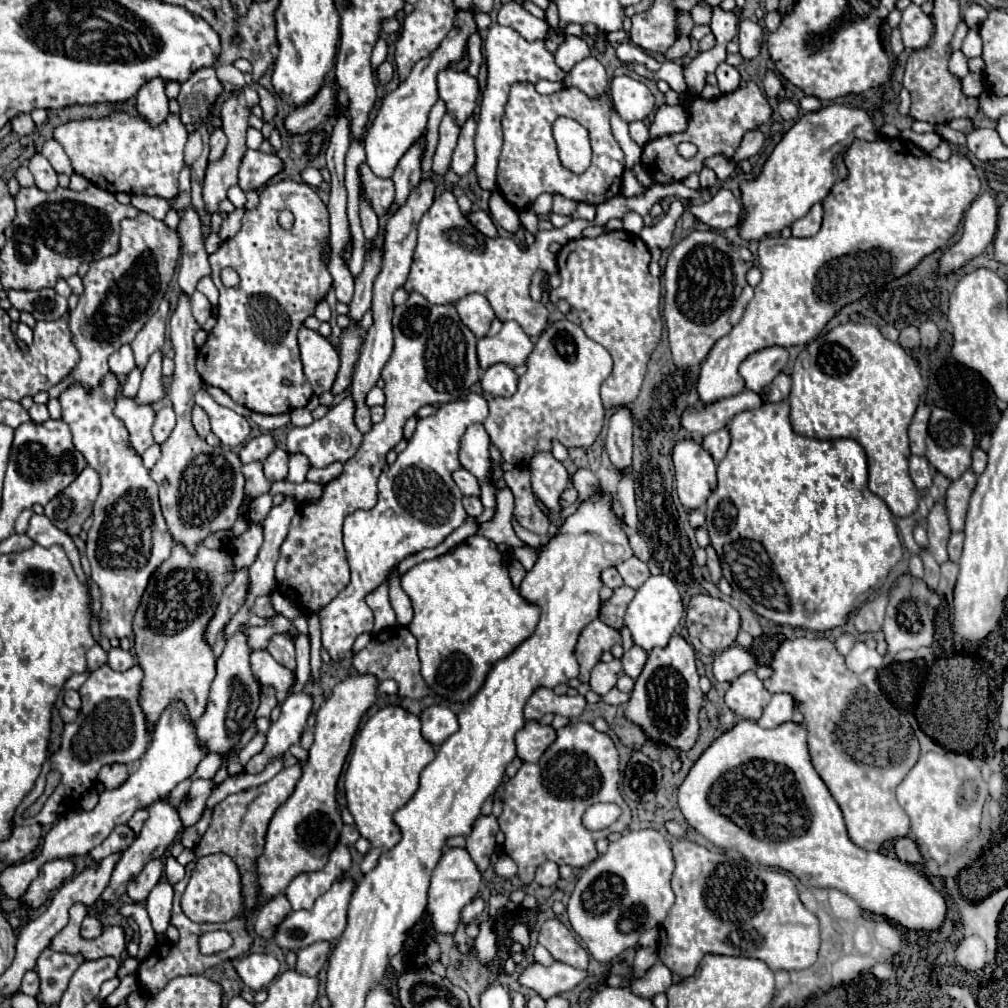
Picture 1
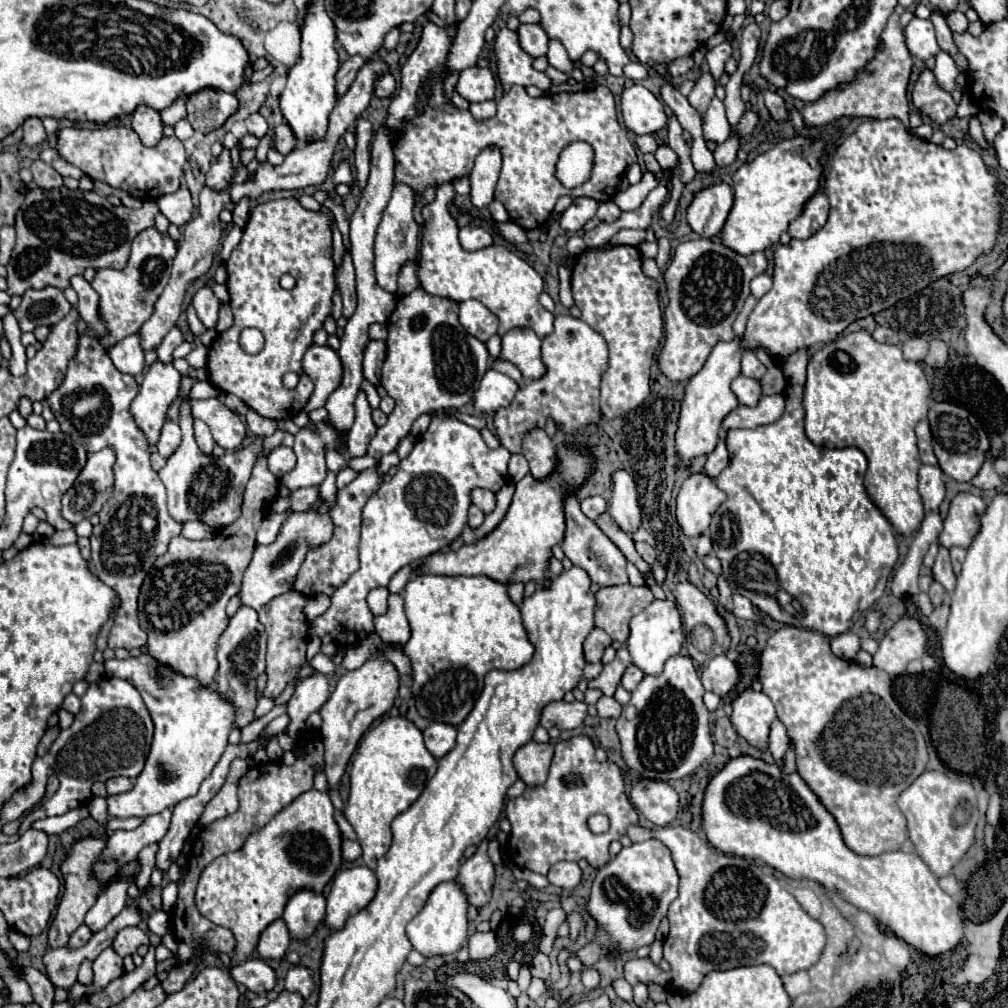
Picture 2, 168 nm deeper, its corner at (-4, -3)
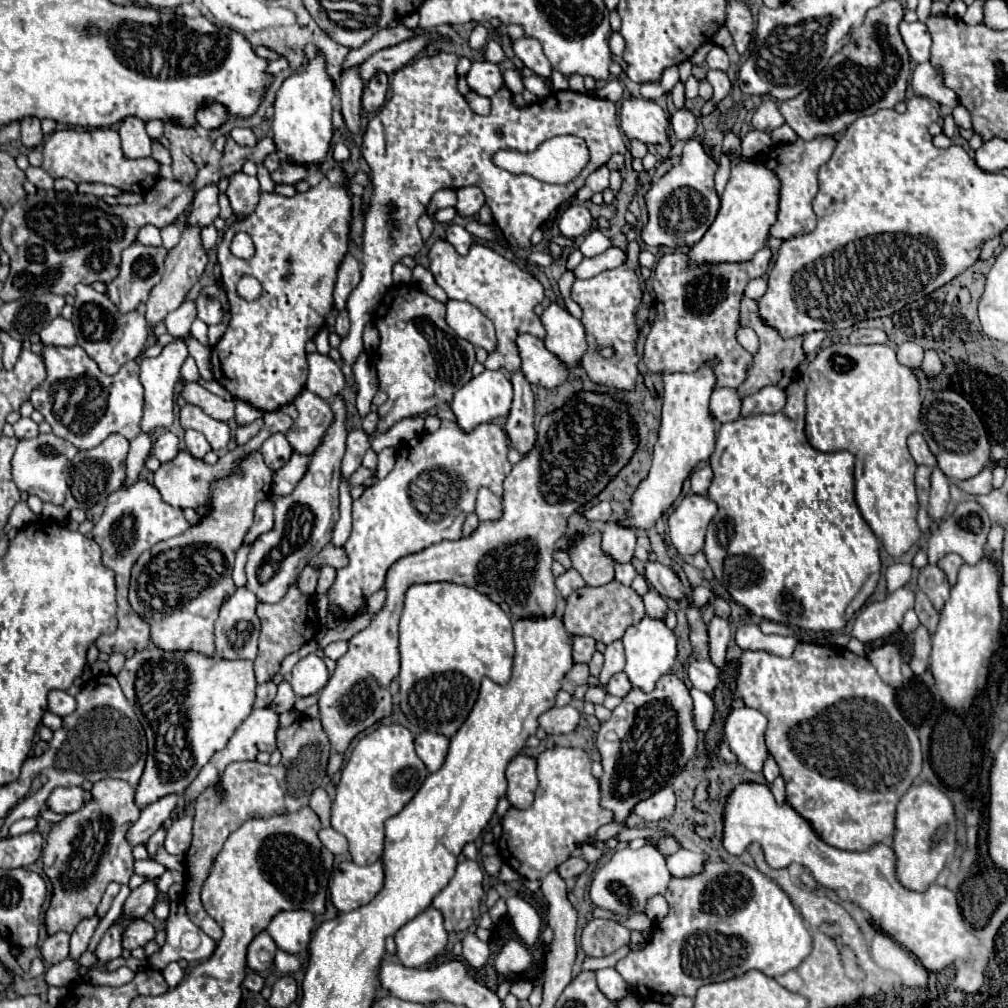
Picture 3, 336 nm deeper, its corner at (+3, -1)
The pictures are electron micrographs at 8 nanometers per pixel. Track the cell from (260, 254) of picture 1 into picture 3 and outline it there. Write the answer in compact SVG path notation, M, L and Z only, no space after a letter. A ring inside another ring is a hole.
M332 169L326 173L324 181L306 193L296 193L294 197L262 193L256 211L244 221L236 221L226 229L222 243L218 245L218 261L222 267L222 287L230 301L232 319L222 339L212 347L210 367L214 379L234 399L242 399L260 411L278 411L302 393L308 373L304 347L324 325L324 317L334 305L332 291L336 283L336 267L348 251L350 205L352 203L344 185L344 173L340 169ZM238 231L246 231L252 237L256 247L254 257L238 259L230 253L230 241ZM246 275L252 275L262 283L264 293L256 301L246 301L236 293L236 283Z

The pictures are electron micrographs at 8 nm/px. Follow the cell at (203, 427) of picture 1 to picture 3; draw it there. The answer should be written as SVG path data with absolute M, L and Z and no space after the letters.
M188 429L184 441L186 441L186 449L188 449L194 457L198 457L198 459L202 459L202 457L210 451L210 445L208 445L206 437L204 437L200 431Z

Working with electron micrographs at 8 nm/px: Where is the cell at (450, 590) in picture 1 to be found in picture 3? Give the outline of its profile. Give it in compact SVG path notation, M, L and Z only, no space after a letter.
M446 581L416 583L408 587L404 611L400 617L400 709L412 725L420 725L426 731L452 737L466 721L476 701L482 677L490 677L500 685L510 681L512 657L512 619L484 593L468 585Z

